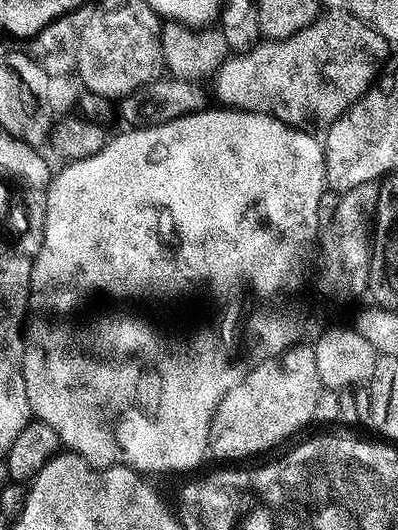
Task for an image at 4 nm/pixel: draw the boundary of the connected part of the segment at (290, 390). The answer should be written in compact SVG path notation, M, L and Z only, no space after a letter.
M294 343L278 357L269 357L255 367L219 403L211 419L209 453L222 457L222 462L237 463L240 457L253 457L276 447L280 441L310 424L315 415L315 403L323 391L319 371L315 367L312 344Z

